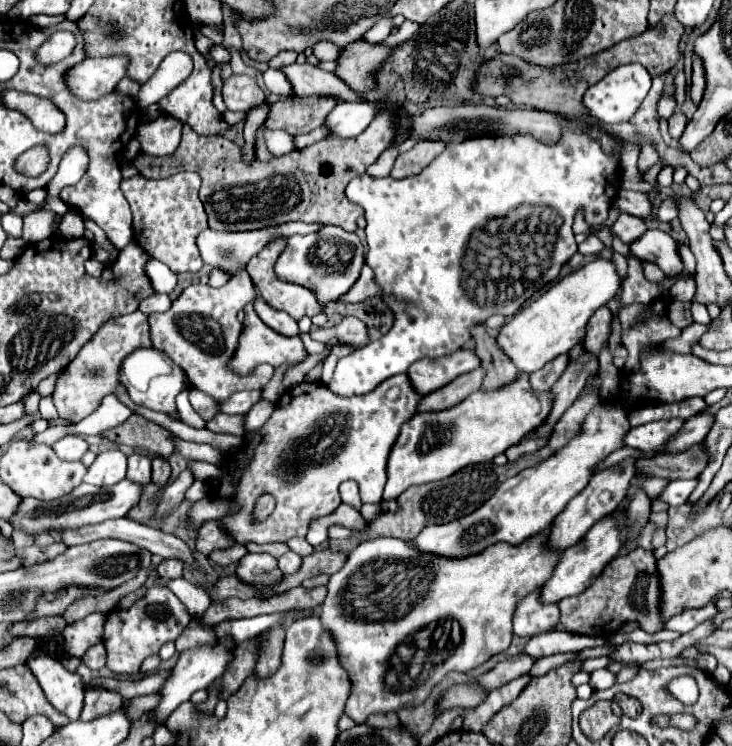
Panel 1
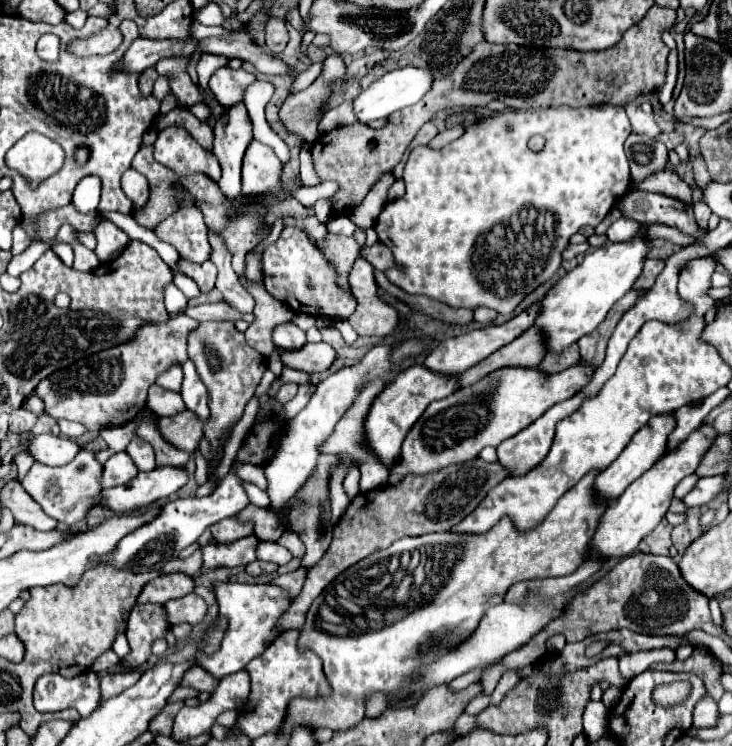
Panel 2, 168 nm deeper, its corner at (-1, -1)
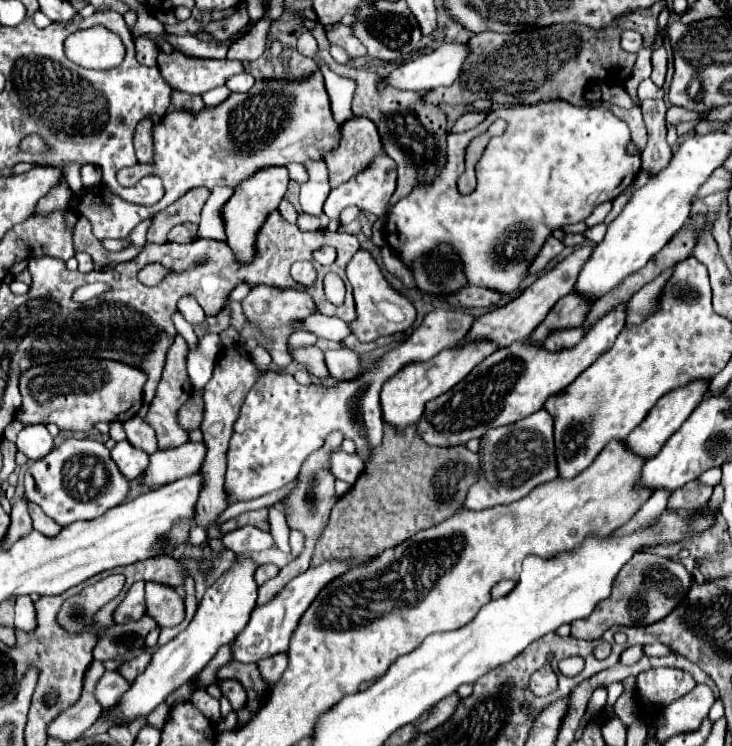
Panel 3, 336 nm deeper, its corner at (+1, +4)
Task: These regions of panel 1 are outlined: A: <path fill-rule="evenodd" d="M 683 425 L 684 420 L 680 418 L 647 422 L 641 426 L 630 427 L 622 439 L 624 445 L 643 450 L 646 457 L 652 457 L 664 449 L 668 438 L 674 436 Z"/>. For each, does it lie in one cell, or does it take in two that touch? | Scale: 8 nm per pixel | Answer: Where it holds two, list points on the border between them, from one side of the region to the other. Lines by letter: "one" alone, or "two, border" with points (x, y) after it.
A: one

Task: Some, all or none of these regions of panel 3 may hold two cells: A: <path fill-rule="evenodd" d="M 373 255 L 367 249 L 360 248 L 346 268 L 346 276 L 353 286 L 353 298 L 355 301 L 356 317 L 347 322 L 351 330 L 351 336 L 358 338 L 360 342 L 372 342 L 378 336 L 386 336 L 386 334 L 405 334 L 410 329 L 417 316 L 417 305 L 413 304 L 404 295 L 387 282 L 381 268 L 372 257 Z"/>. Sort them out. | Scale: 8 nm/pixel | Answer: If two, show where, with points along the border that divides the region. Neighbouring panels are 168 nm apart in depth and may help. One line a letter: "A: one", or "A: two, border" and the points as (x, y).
A: one

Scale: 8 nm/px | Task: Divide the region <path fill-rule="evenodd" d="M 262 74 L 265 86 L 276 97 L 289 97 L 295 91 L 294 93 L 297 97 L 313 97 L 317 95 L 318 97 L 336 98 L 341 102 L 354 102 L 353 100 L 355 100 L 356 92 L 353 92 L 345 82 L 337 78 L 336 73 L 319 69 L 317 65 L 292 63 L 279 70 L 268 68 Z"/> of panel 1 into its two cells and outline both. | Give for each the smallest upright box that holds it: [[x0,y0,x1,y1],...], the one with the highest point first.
[[280,63,355,102],[262,68,294,97]]

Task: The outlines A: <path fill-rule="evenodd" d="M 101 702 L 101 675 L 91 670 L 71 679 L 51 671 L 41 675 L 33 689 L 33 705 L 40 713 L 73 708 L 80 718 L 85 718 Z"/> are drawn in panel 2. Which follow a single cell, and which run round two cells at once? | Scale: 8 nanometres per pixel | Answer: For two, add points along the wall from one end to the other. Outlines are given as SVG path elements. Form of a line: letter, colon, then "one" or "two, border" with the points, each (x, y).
A: one

